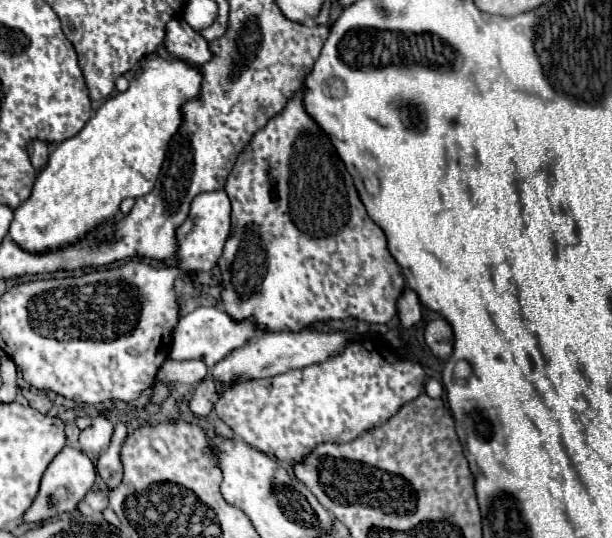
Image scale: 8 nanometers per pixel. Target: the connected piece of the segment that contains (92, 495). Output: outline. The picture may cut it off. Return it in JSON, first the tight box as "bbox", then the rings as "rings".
{"bbox":[83,489,109,511],"rings":[[[93,489],[85,495],[83,503],[85,503],[85,505],[89,505],[93,511],[103,511],[103,509],[109,505],[107,495],[105,495],[105,493],[99,493],[99,491],[93,491]]]}

